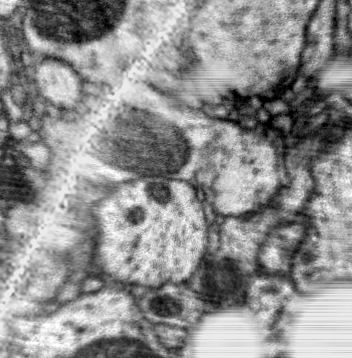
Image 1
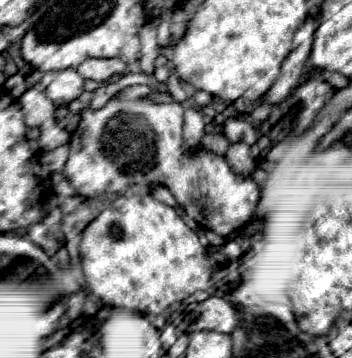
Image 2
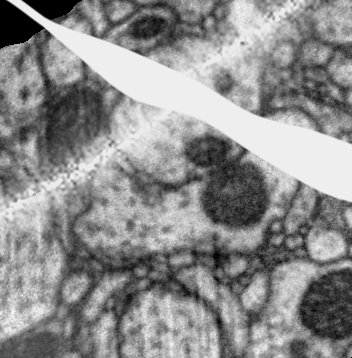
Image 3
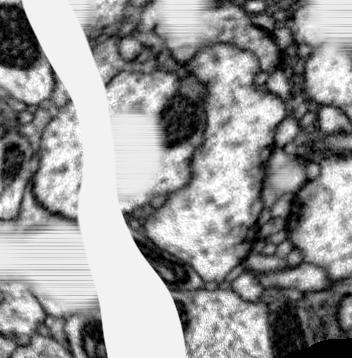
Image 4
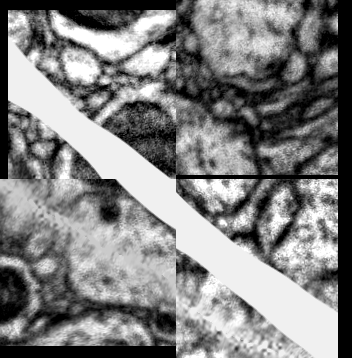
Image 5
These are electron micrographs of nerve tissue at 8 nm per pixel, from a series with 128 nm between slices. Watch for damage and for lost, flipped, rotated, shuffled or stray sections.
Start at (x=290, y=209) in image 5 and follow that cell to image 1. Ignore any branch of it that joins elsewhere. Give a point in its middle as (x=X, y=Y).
(x=275, y=262)

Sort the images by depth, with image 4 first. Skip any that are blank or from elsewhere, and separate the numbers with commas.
4, 3, 1, 5, 2

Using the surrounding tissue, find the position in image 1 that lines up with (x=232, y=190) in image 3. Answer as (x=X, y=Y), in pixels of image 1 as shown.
(x=141, y=150)

